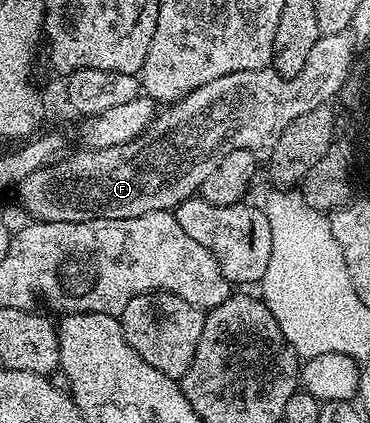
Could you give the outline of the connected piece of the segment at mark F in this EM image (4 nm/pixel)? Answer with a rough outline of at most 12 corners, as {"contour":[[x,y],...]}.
{"contour":[[350,39],[291,78],[216,77],[143,135],[18,184],[43,223],[131,219],[199,194],[232,149],[277,145],[326,99]]}

